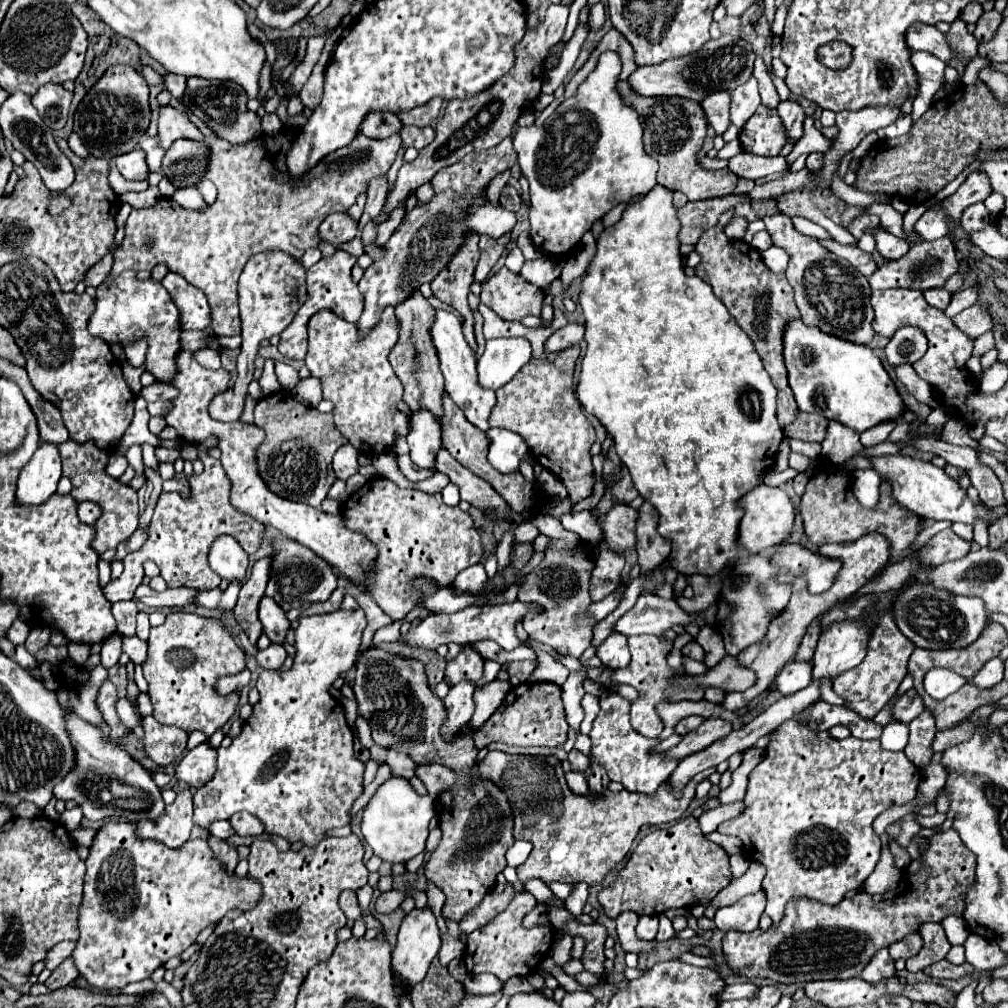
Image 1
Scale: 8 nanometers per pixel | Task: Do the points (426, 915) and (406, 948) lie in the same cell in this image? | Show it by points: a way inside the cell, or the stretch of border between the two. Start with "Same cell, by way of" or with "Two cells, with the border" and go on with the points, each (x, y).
Same cell, by way of (415, 932)

